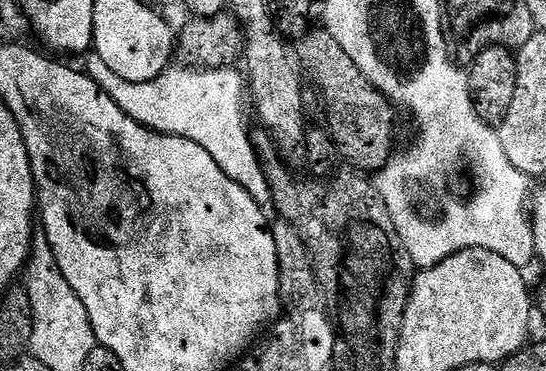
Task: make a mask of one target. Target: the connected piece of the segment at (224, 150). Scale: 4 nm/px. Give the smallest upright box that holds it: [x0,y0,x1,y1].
[87,54,273,210]

